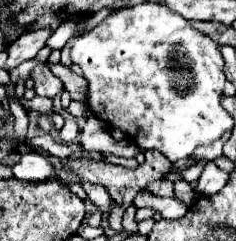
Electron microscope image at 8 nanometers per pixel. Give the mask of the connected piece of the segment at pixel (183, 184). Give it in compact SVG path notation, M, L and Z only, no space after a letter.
M186 179L174 181L174 197L184 201L186 205L192 205L194 199L196 199L196 195L194 195L194 191L192 191L192 187L190 187L190 183Z

